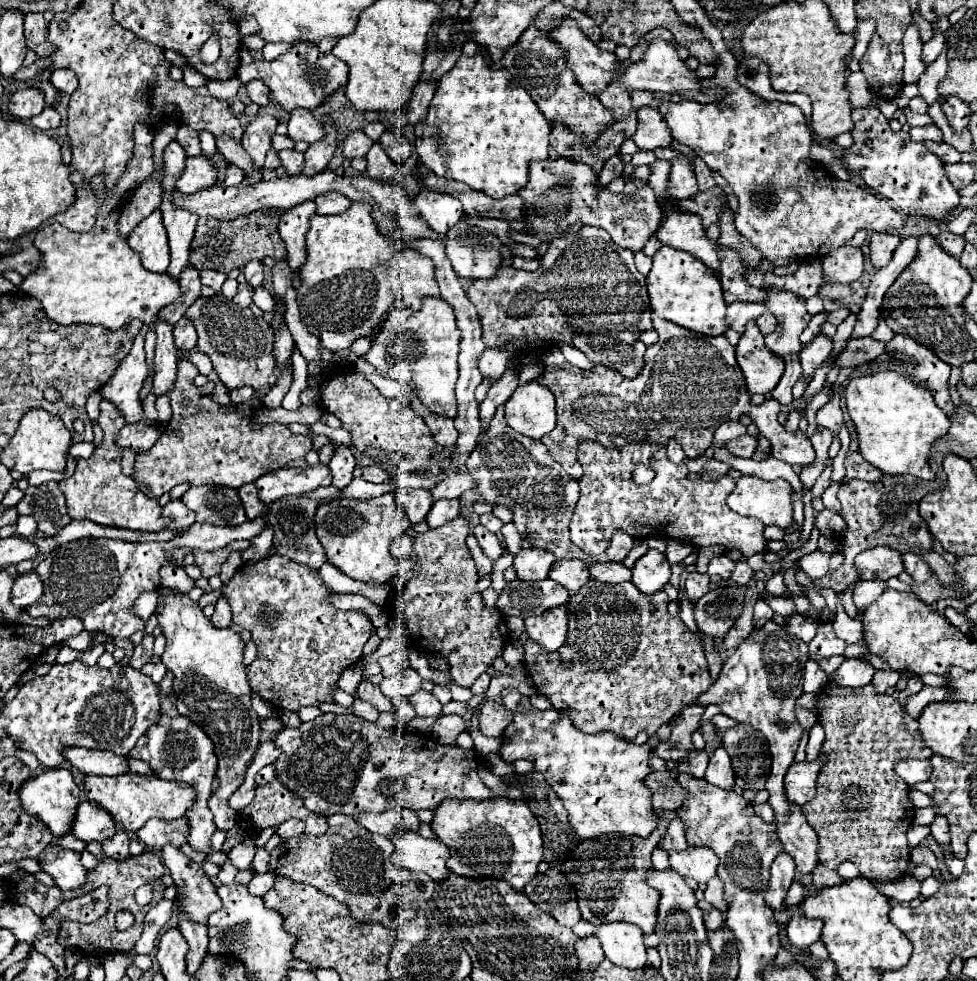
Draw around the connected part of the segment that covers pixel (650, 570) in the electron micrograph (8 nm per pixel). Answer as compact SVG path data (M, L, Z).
M647 551L641 559L635 561L633 567L633 585L645 593L653 595L661 591L671 579L671 565L667 563L665 555L659 551Z

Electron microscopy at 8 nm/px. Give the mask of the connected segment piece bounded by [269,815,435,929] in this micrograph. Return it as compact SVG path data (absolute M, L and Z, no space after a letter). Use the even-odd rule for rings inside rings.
M333 815L327 819L329 831L323 837L309 837L305 833L285 839L271 851L269 871L285 875L293 881L313 885L325 895L345 903L353 919L367 923L381 923L399 929L405 921L413 919L417 909L433 897L435 883L429 875L415 875L397 867L391 861L395 845L387 837L361 827L353 817Z

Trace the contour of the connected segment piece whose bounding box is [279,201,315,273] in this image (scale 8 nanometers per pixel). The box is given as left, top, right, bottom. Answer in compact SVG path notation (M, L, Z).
M305 201L301 207L291 207L289 211L285 211L279 223L279 233L287 247L287 263L295 273L307 259L305 233L309 231L309 217L313 213L315 213L315 203Z

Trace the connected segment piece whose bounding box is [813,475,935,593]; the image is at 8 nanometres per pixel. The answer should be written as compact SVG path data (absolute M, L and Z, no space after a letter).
M883 475L877 483L869 483L869 481L847 481L841 485L839 493L837 493L837 499L841 503L841 517L847 525L845 531L837 533L835 541L839 543L837 545L837 551L845 557L845 561L835 569L835 571L829 571L827 575L815 579L815 587L819 589L833 589L835 593L843 593L849 585L853 585L855 581L859 581L859 573L855 569L855 555L861 553L861 551L867 551L867 549L873 549L873 547L879 547L879 545L885 545L885 547L891 547L899 553L905 553L905 551L911 551L915 555L919 553L929 553L933 549L933 535L929 533L925 521L921 519L919 515L919 501L923 495L931 493L933 491L933 481L923 481L923 479L917 479L913 475Z

